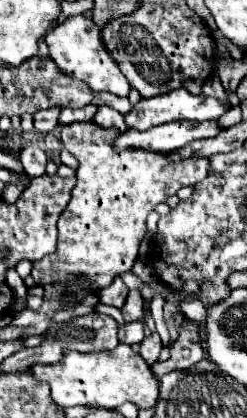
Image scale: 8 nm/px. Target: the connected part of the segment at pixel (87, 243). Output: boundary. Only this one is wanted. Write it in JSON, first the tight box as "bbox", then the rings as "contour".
{"bbox":[31,122,209,290],"contour":[[[95,122],[67,124],[61,128],[59,136],[61,136],[63,146],[79,160],[77,184],[73,188],[67,208],[63,210],[63,214],[57,220],[57,228],[59,228],[57,250],[53,254],[43,256],[41,260],[33,262],[31,278],[41,286],[49,286],[55,280],[71,282],[71,278],[91,278],[91,282],[95,282],[95,286],[99,286],[99,290],[101,290],[101,288],[109,286],[113,282],[113,278],[117,278],[119,274],[129,272],[133,268],[133,264],[137,260],[137,248],[147,232],[145,220],[147,220],[149,212],[153,212],[153,208],[159,202],[165,202],[167,196],[177,194],[177,190],[181,186],[195,186],[197,182],[201,182],[209,172],[209,160],[189,158],[189,160],[181,160],[179,164],[171,164],[165,154],[157,154],[157,152],[149,152],[149,150],[135,150],[135,148],[115,150],[111,146],[111,142],[113,142],[113,138],[119,136],[119,132],[105,130],[103,138],[97,140]]]}

